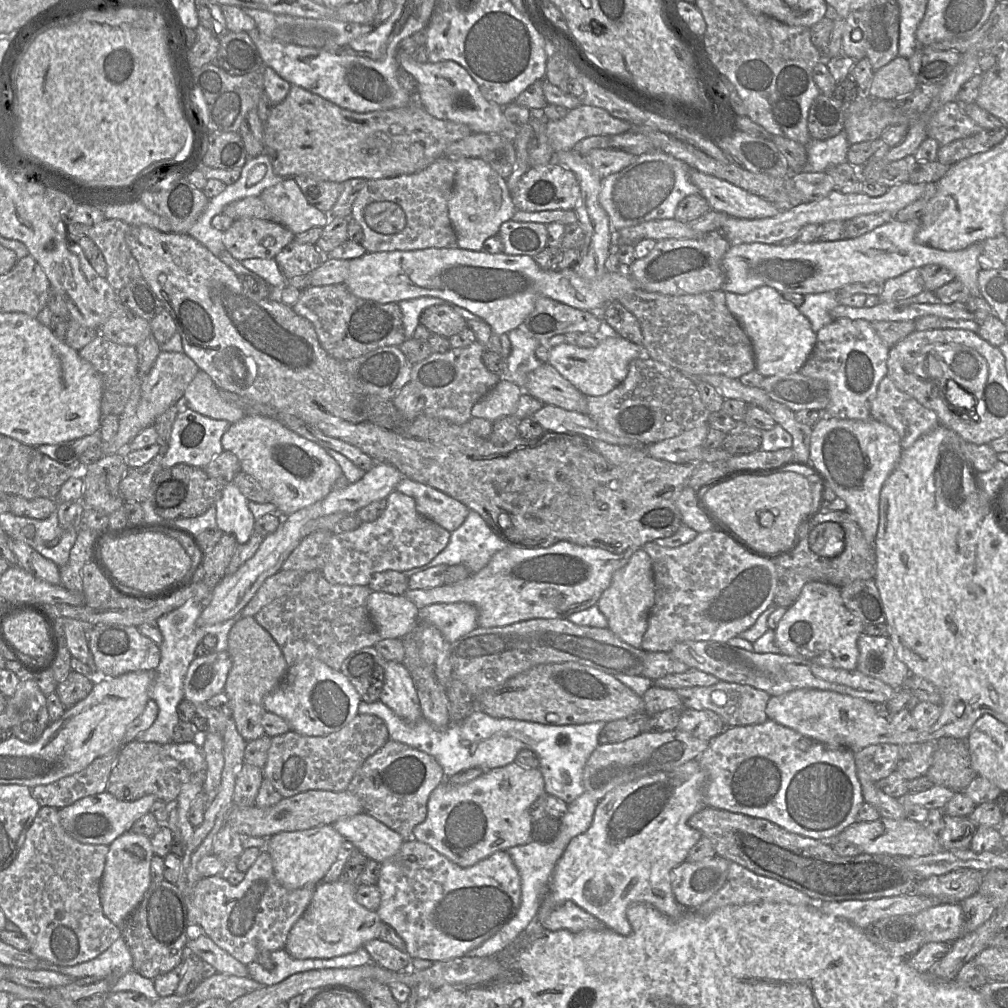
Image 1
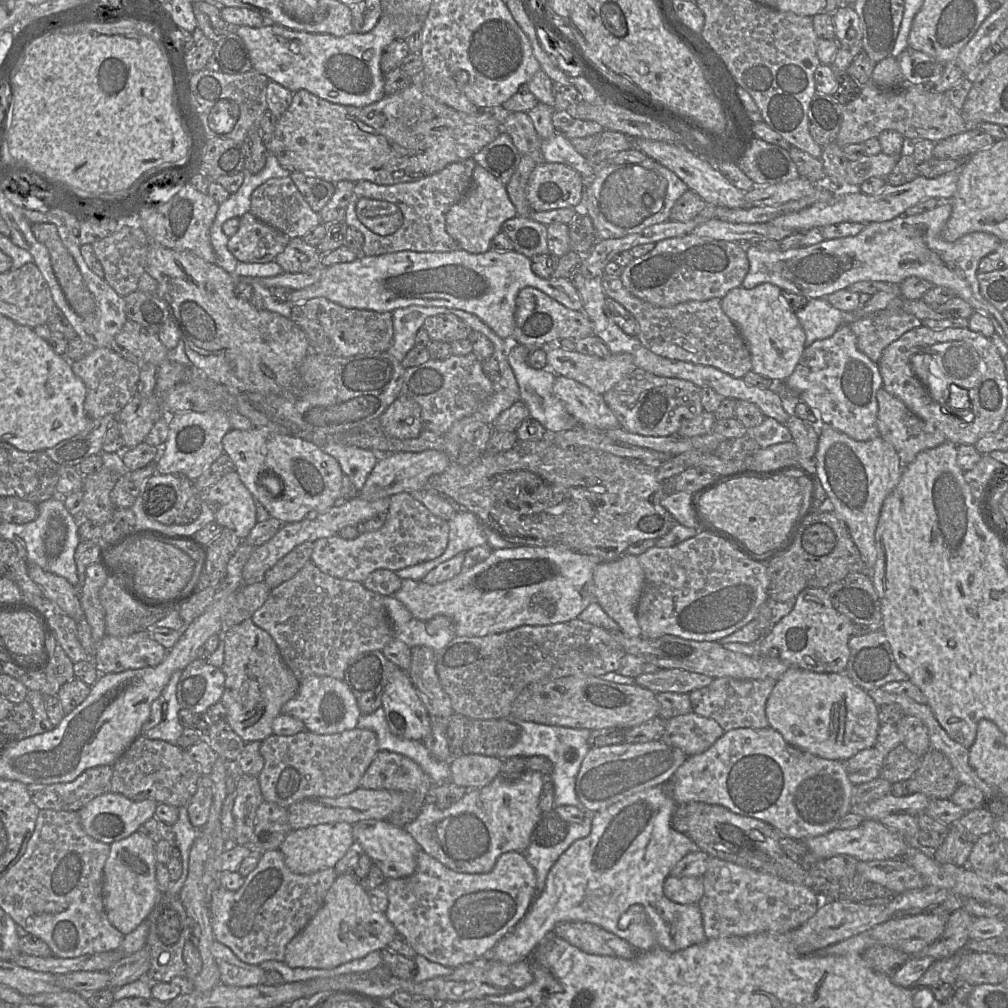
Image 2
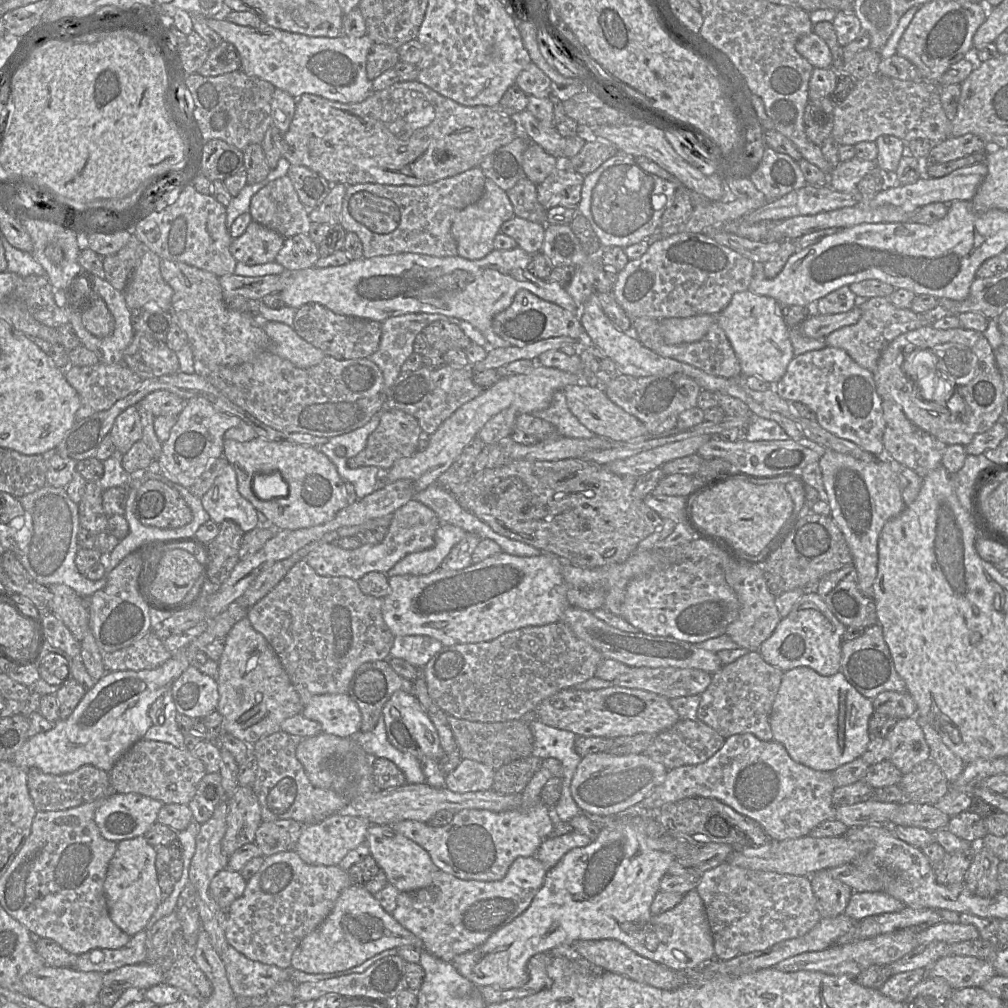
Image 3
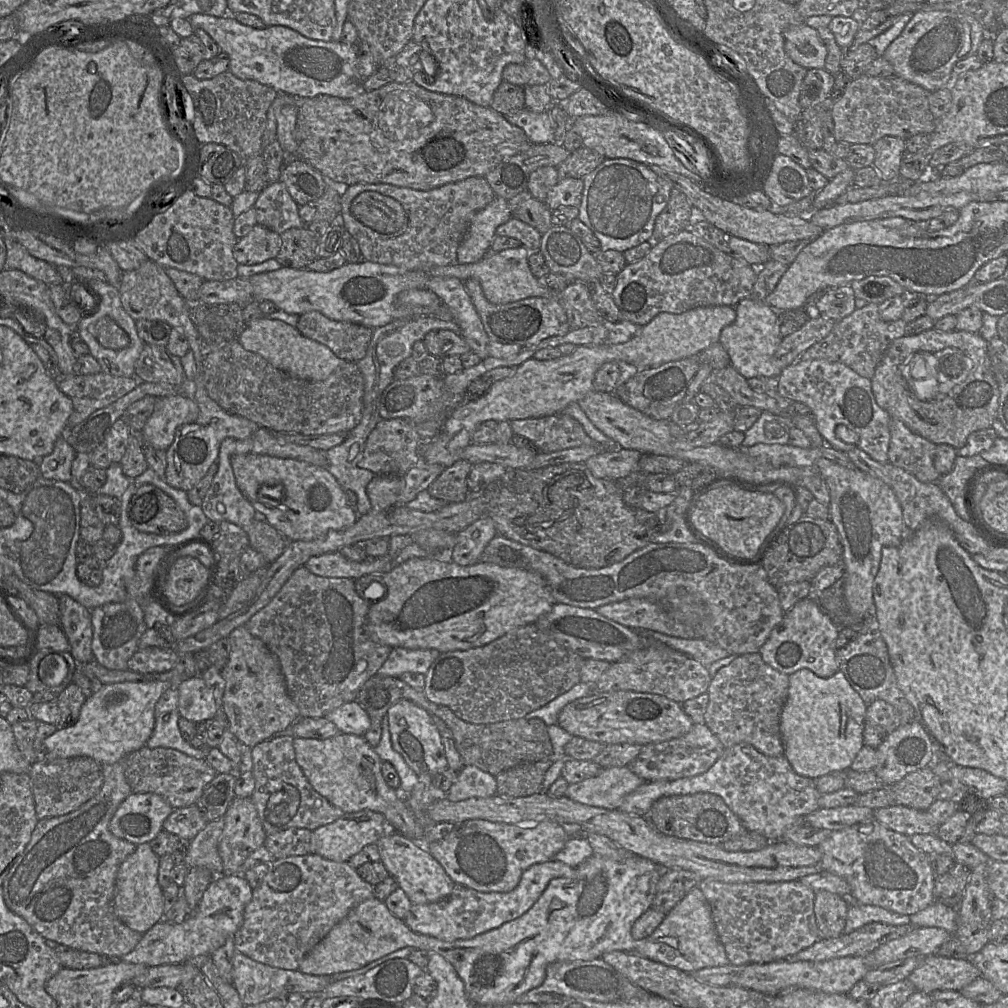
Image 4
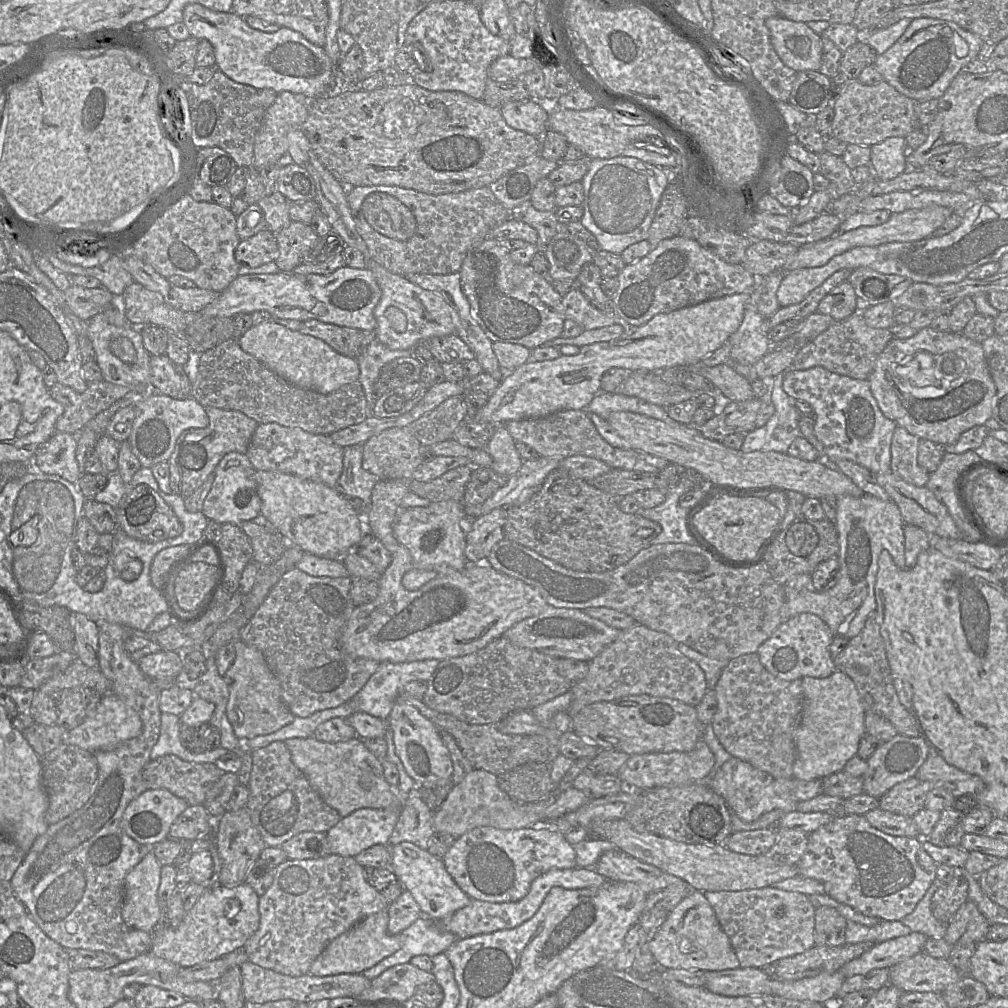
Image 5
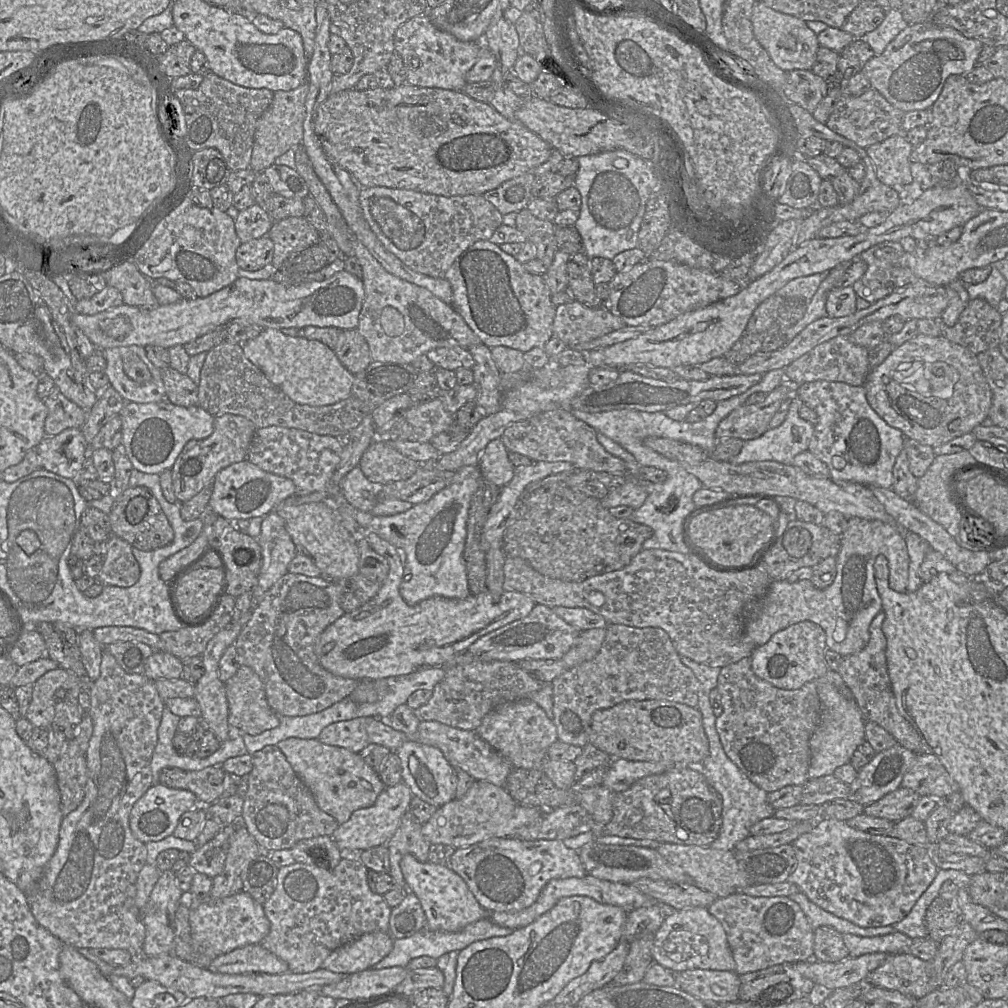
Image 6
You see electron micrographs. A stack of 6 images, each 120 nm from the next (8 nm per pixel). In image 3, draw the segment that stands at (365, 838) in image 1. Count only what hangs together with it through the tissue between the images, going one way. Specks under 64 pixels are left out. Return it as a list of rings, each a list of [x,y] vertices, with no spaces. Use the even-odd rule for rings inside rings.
[[[371,824],[367,829],[365,843],[367,843],[369,847],[370,855],[375,859],[379,868],[385,873],[388,883],[394,885],[399,892],[408,892],[429,886],[433,880],[434,873],[438,870],[428,852],[398,832],[393,825]]]

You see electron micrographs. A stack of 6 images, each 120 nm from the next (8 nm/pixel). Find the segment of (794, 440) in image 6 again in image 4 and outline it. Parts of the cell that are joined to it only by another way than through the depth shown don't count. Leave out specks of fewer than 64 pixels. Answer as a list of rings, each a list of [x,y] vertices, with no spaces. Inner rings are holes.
[[[762,411],[754,425],[745,431],[743,447],[756,444],[781,444],[789,442],[789,430],[792,426],[789,418],[774,415],[768,411]]]

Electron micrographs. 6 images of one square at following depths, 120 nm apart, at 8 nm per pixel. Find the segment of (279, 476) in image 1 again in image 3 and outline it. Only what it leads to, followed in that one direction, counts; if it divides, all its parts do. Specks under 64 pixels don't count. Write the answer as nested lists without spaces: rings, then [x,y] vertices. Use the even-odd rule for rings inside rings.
[[[259,436],[247,442],[224,439],[223,447],[225,458],[235,470],[239,493],[258,511],[262,512],[276,530],[296,530],[326,523],[348,505],[344,490],[344,481],[340,477],[336,466],[316,447],[290,442],[269,441]],[[272,473],[279,473],[287,483],[287,496],[274,497],[269,500],[260,499],[253,490],[253,479],[259,474],[268,475]]]

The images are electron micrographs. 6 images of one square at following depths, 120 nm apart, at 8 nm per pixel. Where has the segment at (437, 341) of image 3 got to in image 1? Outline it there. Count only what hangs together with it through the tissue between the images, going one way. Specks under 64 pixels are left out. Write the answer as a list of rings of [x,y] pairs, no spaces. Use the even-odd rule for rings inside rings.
[[[433,305],[426,308],[420,315],[420,324],[432,334],[446,338],[467,328],[467,320],[448,305]]]

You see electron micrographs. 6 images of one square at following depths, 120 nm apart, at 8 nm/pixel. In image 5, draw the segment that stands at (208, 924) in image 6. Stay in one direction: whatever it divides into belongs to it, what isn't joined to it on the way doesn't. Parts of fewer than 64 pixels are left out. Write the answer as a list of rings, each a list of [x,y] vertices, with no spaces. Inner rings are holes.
[[[246,882],[235,887],[218,884],[206,888],[178,926],[156,927],[150,951],[180,967],[188,967],[242,949],[260,925],[259,897]]]

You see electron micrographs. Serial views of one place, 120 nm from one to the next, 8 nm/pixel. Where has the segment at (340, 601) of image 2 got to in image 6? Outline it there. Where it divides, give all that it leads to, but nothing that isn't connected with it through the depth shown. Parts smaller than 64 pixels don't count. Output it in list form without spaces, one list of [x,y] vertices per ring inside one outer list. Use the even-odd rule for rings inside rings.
[[[286,573],[282,576],[263,596],[262,600],[257,606],[254,606],[248,622],[243,626],[240,634],[238,635],[234,645],[237,650],[237,661],[240,666],[250,667],[261,679],[264,688],[267,702],[270,708],[277,714],[283,716],[305,716],[320,712],[333,704],[341,701],[345,697],[349,696],[352,691],[358,686],[361,680],[352,678],[344,678],[337,676],[326,670],[319,662],[315,653],[316,642],[321,633],[333,622],[342,617],[345,612],[340,605],[340,597],[344,591],[345,583],[336,582],[325,579],[323,577],[309,577],[303,574]]]

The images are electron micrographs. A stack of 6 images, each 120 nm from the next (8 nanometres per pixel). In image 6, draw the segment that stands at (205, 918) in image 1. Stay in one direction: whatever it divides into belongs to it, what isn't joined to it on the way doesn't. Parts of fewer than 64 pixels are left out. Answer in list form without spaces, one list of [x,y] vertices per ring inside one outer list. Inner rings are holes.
[[[344,855],[339,864],[331,870],[295,862],[278,870],[277,884],[268,901],[263,904],[270,931],[261,945],[285,961],[289,971],[308,973],[321,968],[323,961],[336,948],[371,932],[389,932],[391,909],[382,895],[373,892],[367,883],[368,869],[357,855]]]

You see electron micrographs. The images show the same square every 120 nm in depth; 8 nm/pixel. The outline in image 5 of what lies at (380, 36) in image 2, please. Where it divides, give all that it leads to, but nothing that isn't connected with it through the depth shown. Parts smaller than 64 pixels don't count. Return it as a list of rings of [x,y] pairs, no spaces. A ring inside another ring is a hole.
[[[198,3],[187,4],[184,7],[183,23],[191,37],[198,40],[207,39],[212,44],[217,69],[235,82],[250,85],[257,89],[272,89],[276,93],[289,91],[302,94],[309,100],[326,94],[334,94],[341,88],[340,76],[337,76],[336,68],[327,56],[324,48],[312,44],[298,31],[280,27],[276,32],[262,32],[251,28],[244,17],[232,11],[212,11]]]

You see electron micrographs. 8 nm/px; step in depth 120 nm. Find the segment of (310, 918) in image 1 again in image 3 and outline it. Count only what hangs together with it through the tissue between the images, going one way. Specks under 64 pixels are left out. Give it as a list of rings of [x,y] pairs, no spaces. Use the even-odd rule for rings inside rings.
[[[352,883],[340,893],[324,921],[302,939],[292,955],[291,966],[310,974],[332,973],[353,968],[384,950],[405,945],[423,949],[422,941],[387,913],[365,886]]]

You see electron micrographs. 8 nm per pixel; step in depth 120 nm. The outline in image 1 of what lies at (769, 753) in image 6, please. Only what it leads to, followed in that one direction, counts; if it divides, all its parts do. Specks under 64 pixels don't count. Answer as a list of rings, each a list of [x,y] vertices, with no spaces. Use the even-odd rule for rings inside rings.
[[[719,681],[712,686],[685,687],[675,691],[683,709],[711,710],[721,717],[726,727],[761,724],[768,720],[766,706],[771,695],[750,685]]]

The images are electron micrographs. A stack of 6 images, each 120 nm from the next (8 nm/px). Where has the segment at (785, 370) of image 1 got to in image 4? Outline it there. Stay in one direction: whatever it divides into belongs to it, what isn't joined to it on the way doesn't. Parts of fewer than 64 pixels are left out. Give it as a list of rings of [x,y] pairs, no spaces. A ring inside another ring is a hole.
[[[752,297],[742,299],[735,309],[735,321],[722,329],[719,340],[730,357],[731,365],[746,379],[777,379],[782,370],[775,366],[774,354],[783,339],[779,330],[778,311],[765,301],[761,302]]]

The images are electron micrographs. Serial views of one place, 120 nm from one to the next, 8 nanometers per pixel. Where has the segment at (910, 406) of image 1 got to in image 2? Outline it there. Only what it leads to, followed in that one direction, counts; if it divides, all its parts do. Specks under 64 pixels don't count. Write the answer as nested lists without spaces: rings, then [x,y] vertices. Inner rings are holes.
[[[884,388],[878,390],[877,400],[879,436],[894,447],[900,458],[901,467],[910,465],[919,453],[935,448],[947,441],[946,436],[940,430],[913,413],[899,398]]]

